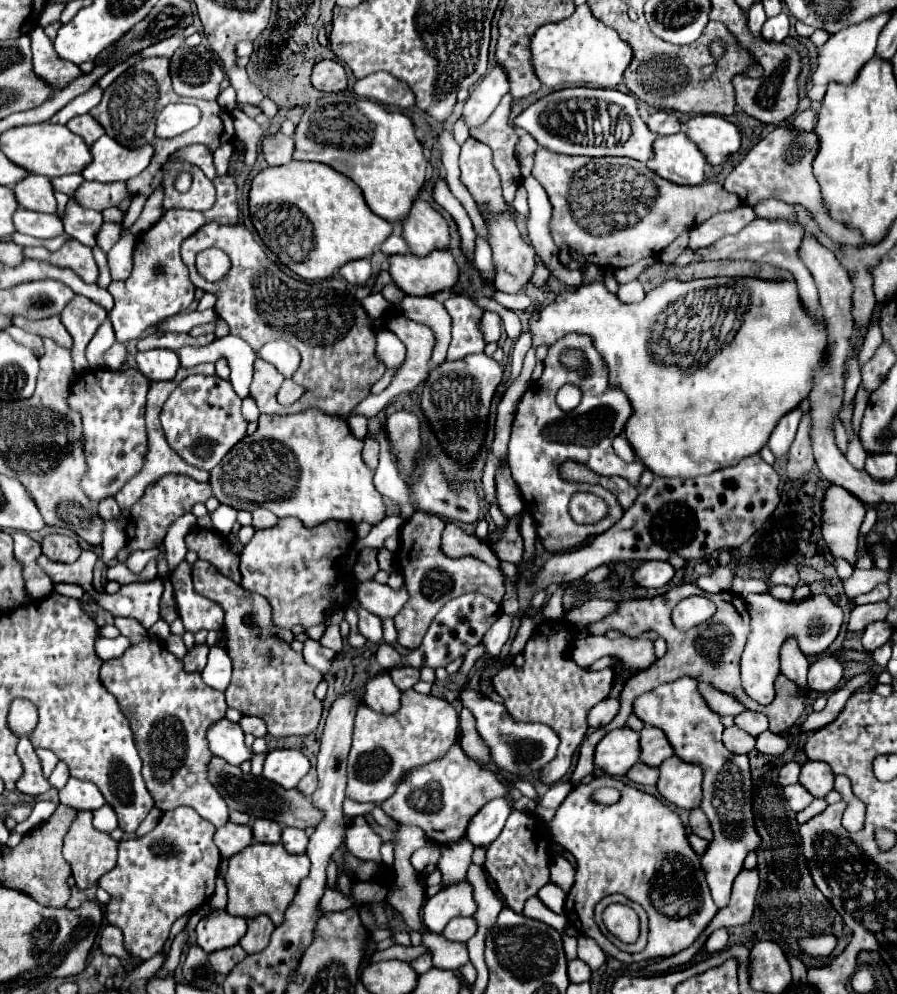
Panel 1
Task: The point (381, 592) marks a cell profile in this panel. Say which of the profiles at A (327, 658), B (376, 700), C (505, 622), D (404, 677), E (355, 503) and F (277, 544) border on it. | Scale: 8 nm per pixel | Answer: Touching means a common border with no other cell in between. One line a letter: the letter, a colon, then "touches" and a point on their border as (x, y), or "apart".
A: apart
B: apart
C: apart
D: apart
E: apart
F: touches (356, 589)

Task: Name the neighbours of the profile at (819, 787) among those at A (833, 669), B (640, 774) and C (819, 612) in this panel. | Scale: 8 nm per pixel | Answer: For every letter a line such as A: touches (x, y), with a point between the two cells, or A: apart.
A: apart
B: apart
C: apart

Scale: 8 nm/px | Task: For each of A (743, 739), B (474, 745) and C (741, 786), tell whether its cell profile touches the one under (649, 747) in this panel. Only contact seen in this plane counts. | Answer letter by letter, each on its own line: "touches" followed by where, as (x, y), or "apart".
A: apart
B: apart
C: touches (665, 735)

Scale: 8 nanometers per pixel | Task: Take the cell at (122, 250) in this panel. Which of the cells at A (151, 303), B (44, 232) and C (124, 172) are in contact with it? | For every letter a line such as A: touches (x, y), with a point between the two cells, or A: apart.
A: touches (132, 264)
B: apart
C: apart

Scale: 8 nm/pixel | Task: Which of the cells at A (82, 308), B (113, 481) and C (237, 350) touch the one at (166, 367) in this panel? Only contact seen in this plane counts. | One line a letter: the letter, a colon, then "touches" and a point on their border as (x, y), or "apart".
A: apart
B: touches (143, 374)
C: touches (178, 358)

